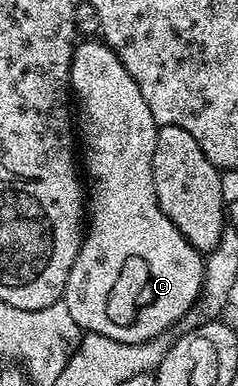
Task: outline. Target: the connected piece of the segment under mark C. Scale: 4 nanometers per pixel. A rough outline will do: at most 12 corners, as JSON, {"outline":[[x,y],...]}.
{"outline":[[103,41],[75,45],[88,223],[64,301],[148,342],[202,289],[160,210],[160,125]]}

